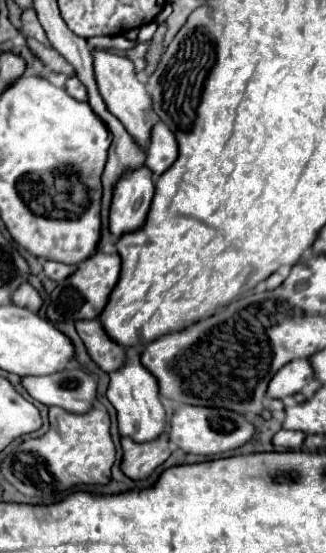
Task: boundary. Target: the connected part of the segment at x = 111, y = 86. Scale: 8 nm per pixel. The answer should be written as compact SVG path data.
M101 49L93 51L93 59L95 59L95 63L93 63L95 79L97 79L99 93L107 105L107 109L123 123L123 127L133 137L133 141L145 151L151 143L151 131L159 123L159 119L157 119L157 113L153 111L153 101L151 101L145 85L135 77L133 63L127 57L119 57L109 51L101 51Z

